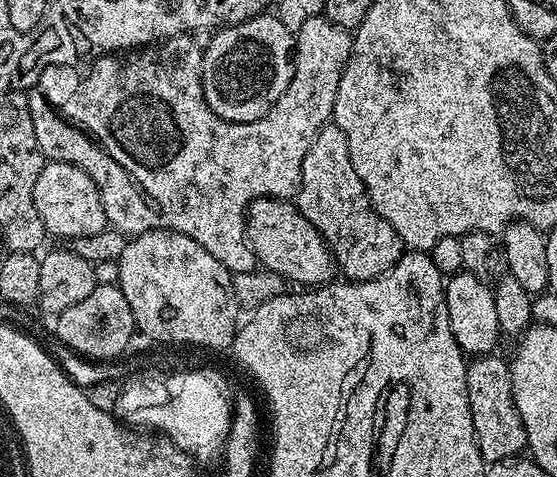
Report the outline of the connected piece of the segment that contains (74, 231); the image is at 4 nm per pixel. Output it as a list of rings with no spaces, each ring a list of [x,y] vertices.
[[[46,161],[35,182],[35,211],[43,219],[46,234],[57,237],[90,237],[107,228],[100,193],[91,176],[71,163]]]

